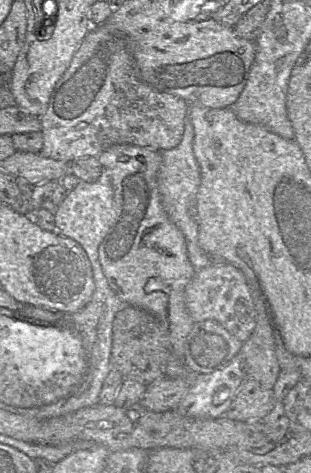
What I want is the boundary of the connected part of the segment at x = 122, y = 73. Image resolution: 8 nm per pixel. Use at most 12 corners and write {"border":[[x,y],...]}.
{"border":[[92,26],[41,116],[39,153],[159,152],[189,104],[142,80],[122,36]]}

